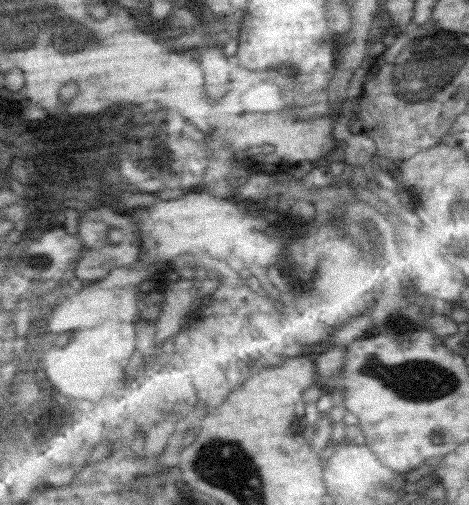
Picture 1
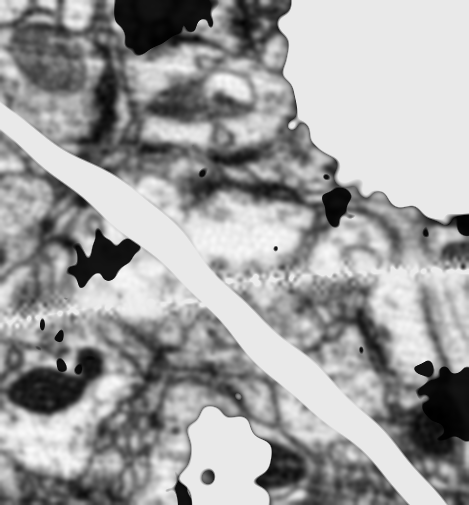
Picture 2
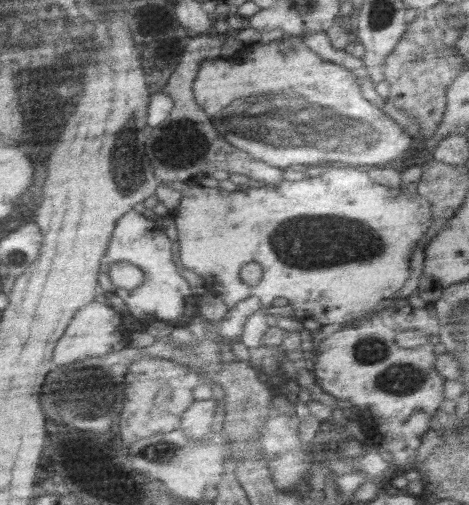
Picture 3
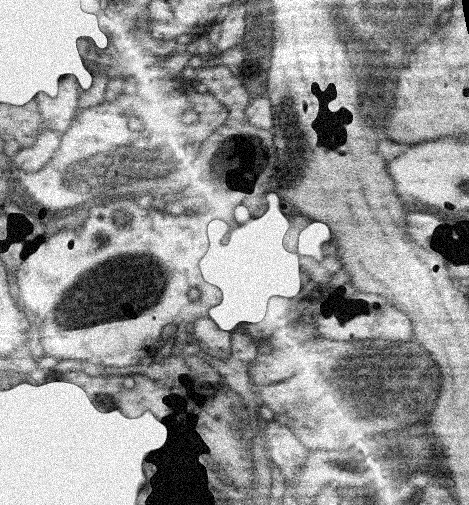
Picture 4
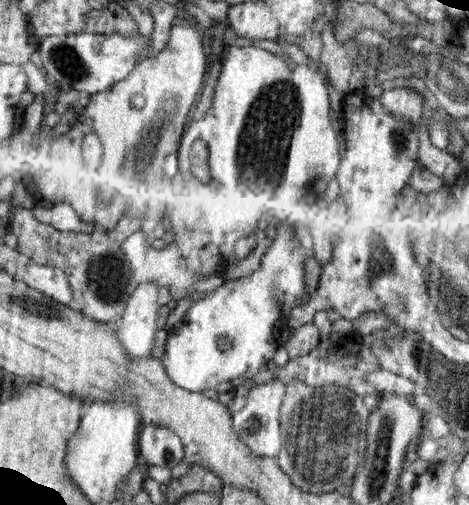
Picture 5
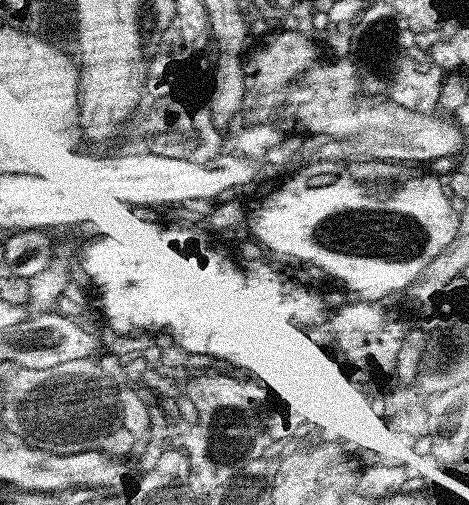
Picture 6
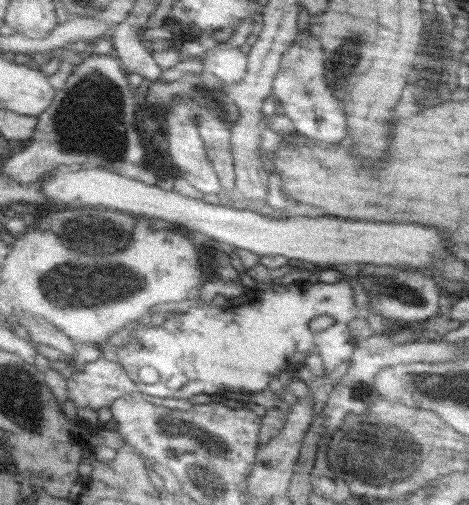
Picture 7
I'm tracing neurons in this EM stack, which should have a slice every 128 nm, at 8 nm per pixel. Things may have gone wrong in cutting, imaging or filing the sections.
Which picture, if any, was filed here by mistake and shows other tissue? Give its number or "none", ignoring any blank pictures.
none

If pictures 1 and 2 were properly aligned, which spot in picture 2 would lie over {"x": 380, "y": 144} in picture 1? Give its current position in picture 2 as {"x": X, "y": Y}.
{"x": 99, "y": 141}

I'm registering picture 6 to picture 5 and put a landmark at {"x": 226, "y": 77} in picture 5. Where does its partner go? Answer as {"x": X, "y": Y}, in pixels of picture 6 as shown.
{"x": 407, "y": 181}

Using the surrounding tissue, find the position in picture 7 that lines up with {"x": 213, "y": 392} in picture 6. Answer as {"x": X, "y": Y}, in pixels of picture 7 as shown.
{"x": 230, "y": 425}

